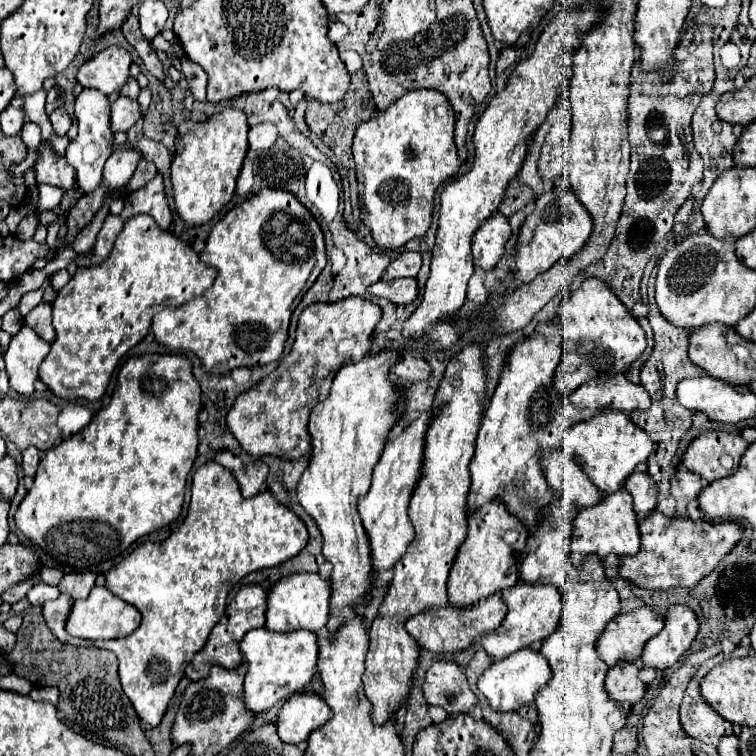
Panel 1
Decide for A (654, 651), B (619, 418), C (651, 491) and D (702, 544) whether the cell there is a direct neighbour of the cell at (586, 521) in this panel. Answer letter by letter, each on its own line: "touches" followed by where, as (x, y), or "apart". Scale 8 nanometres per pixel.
A: apart
B: touches (614, 491)
C: touches (632, 502)
D: touches (640, 541)

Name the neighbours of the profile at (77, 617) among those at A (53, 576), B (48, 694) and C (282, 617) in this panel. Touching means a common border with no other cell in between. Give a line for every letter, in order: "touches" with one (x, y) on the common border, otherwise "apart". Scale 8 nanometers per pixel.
A: apart
B: apart
C: apart

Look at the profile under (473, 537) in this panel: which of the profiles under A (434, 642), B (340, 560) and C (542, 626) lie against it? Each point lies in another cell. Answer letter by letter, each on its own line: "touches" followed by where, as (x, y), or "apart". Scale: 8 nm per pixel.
A: touches (475, 602)
B: apart
C: touches (510, 587)

